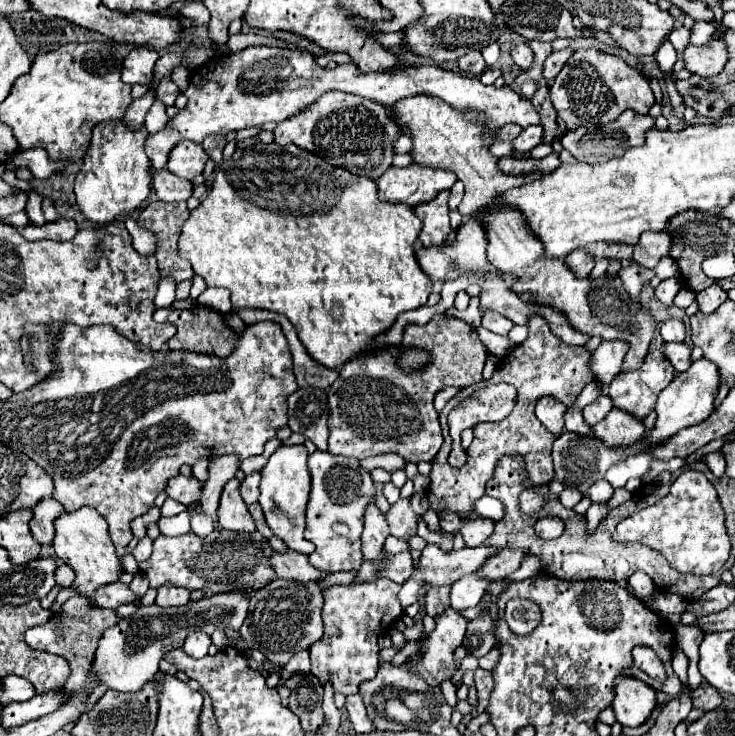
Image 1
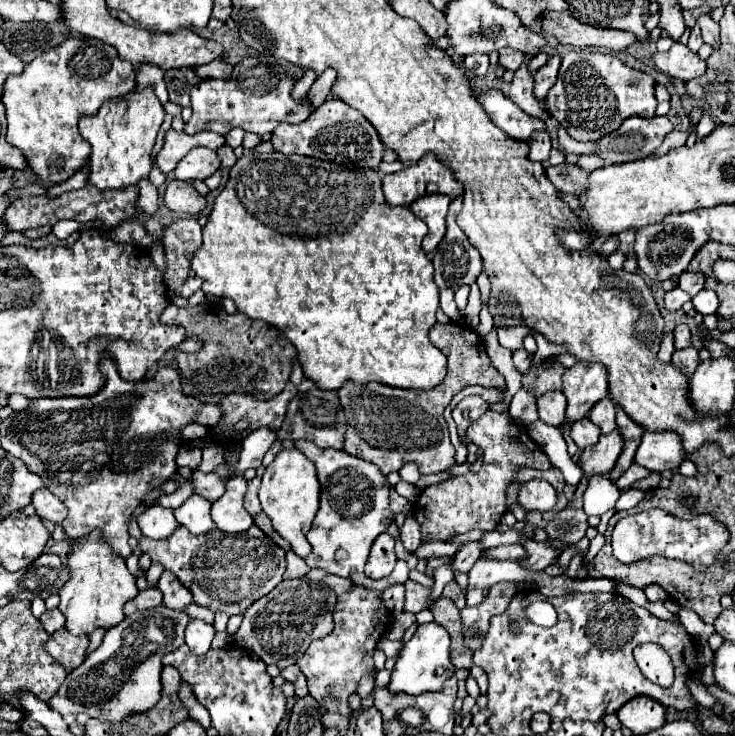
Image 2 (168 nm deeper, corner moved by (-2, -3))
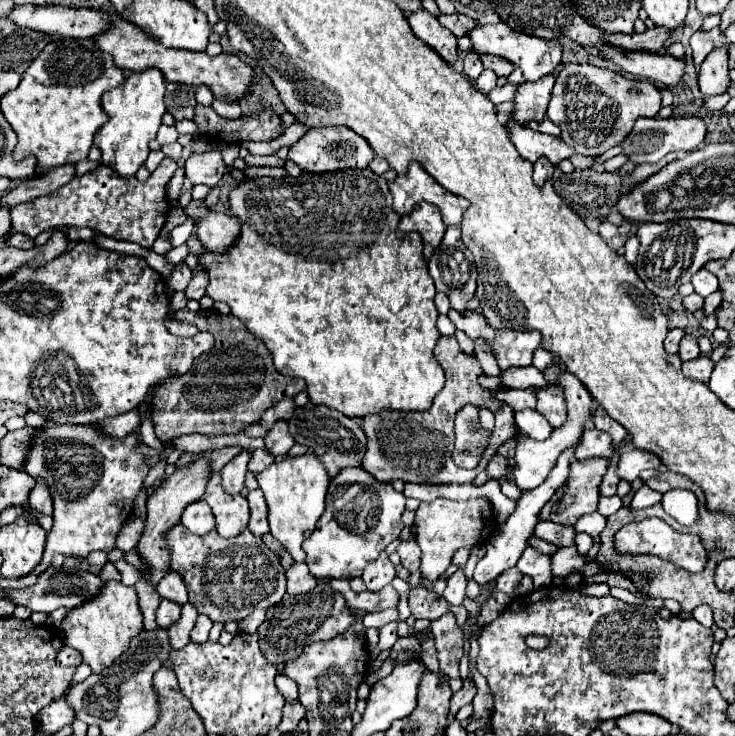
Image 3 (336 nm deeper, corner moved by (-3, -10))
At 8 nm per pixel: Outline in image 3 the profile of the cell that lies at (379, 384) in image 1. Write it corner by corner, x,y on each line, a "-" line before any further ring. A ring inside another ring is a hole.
440,336
438,344
434,348
434,354
446,372
446,386
438,392
430,410
426,410
426,412
380,410
376,414
362,418
362,430
368,438
368,448
366,448
366,456
362,460
362,468
380,482
404,480
404,482
422,482
422,484
452,484
452,482
454,484
472,484
474,476
480,474
486,468
488,460
496,454
496,448
502,442
506,442
508,438
514,438
514,434
516,434
516,422
514,422
512,408
506,402
498,402
494,398
494,392
484,388
478,382
478,378
484,374
484,370
474,354
462,352
454,336
-
464,404
488,408
496,416
496,426
492,430
490,444
484,450
480,464
474,470
458,468
450,456
452,454
454,414

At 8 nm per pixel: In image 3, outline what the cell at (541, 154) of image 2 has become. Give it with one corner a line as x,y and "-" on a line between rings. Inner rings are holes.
538,158
538,160
534,162
534,182
536,182
538,186
542,186
546,180
550,180
552,172
554,172
554,166
550,164
550,160

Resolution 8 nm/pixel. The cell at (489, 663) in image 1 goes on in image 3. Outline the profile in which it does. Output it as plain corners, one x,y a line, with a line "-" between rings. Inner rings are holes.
448,612
440,620
434,620
430,630
432,630
434,640
436,640
440,670
450,678
458,678
460,676
458,674
460,660
466,656
466,652
464,652
466,638
464,638
462,628
458,626
454,614

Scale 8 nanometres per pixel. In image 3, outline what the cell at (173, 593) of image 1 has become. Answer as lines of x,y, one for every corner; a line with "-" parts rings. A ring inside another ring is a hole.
172,570
160,580
158,594
160,594
160,598
172,600
180,606
188,602
188,592
186,592
186,586
182,582
182,576
178,576
178,572
172,572

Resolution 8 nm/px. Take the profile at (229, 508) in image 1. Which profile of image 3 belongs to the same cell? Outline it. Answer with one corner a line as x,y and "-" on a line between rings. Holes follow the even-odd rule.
220,474
210,478
204,500
216,516
216,532
224,538
234,538
248,528
248,502
240,494
229,495
222,490

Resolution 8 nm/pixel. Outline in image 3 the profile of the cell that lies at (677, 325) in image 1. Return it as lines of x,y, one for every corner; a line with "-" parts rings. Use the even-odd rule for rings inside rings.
686,334
680,342
680,352
678,356
686,362
686,360
694,360
700,356
700,350
698,350
698,342
696,342
696,336
692,334

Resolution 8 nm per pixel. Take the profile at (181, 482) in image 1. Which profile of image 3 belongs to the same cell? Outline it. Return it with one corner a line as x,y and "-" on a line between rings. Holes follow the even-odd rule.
242,452
238,456
234,456
224,468
222,468
222,488
228,494
238,494
244,488
244,476
248,472
248,460
250,454

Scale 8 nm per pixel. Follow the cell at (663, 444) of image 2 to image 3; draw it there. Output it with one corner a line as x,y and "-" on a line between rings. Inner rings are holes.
630,448
626,452
622,452
620,456
620,462
618,462
618,476
622,480
636,480
638,474
642,470
648,470
648,468
660,468
662,466
662,460
658,460
658,456
654,456
652,452
642,452
638,448

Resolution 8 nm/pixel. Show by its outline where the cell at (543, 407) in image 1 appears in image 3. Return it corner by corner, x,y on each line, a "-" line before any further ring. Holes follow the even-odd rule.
552,386
538,392
538,406
536,410
550,422
552,428
558,428
566,422
566,404
562,396
562,388

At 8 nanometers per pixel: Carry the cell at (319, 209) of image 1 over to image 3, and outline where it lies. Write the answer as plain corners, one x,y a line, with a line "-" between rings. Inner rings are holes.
370,168
362,170
338,170
338,172
302,172
298,178
284,176
284,178
244,178
232,188
230,198
230,212
240,220
240,236
226,252
210,252
202,254
200,266
208,272
208,288
206,294
212,300
226,302
232,314
242,320
248,332
254,332
266,348
274,356
274,366
280,374
298,376
306,380
306,392
314,404
326,404
330,408
340,410
346,416
366,416
374,410
392,408
392,410
428,410
436,394
444,388
446,376
438,360
434,358
434,346
440,336
436,332
436,318
438,310
434,306
434,280
428,274
428,264
422,256
422,238
420,234
406,234
404,240
398,236
398,222
400,216
392,208
388,182
374,174

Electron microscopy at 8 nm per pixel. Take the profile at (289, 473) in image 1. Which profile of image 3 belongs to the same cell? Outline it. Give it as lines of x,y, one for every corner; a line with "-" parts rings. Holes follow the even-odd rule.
304,454
274,462
256,478
268,504
268,522
272,536
292,554
296,562
304,562
306,552
302,550
302,542
314,532
316,522
324,512
324,496
330,482
324,464
314,454

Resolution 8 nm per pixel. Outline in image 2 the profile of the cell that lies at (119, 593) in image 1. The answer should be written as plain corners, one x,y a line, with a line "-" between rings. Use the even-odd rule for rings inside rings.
157,587
139,591
139,595
135,597
135,601
129,601
129,605
125,605
125,613
133,613
133,611
141,611
141,609
153,609
163,605
163,593

